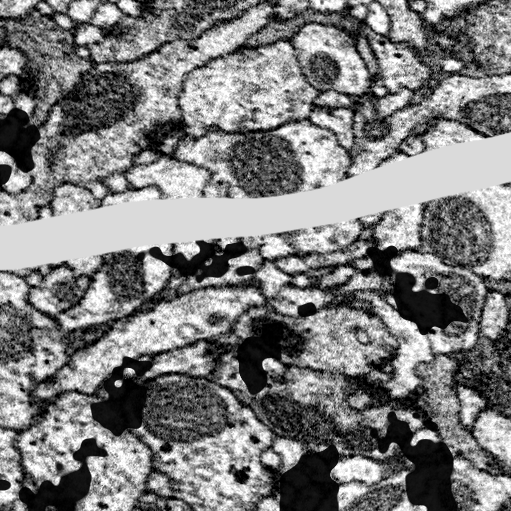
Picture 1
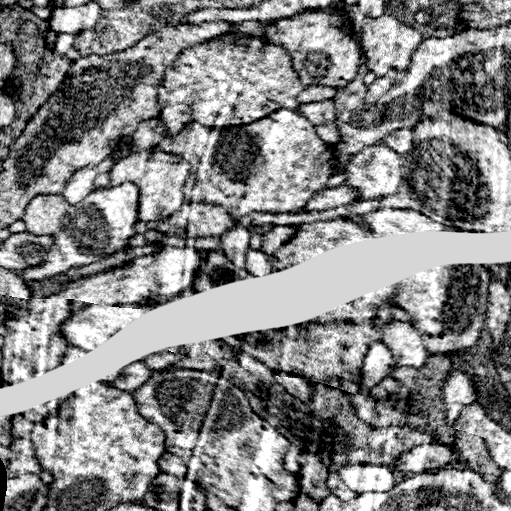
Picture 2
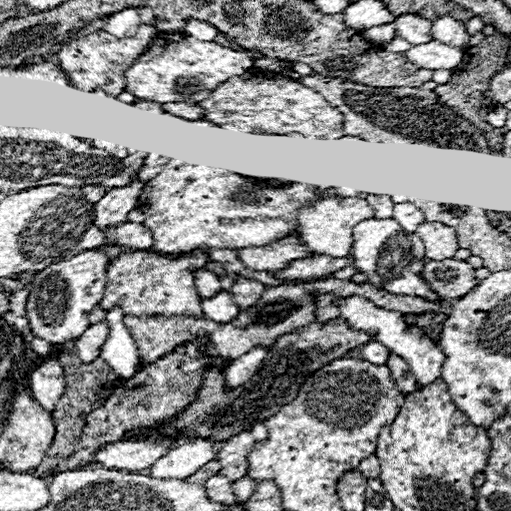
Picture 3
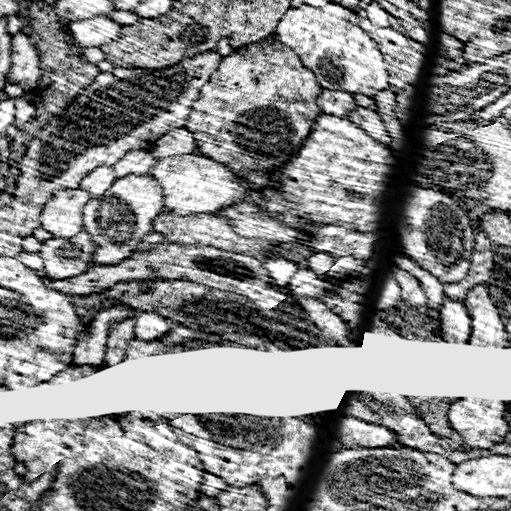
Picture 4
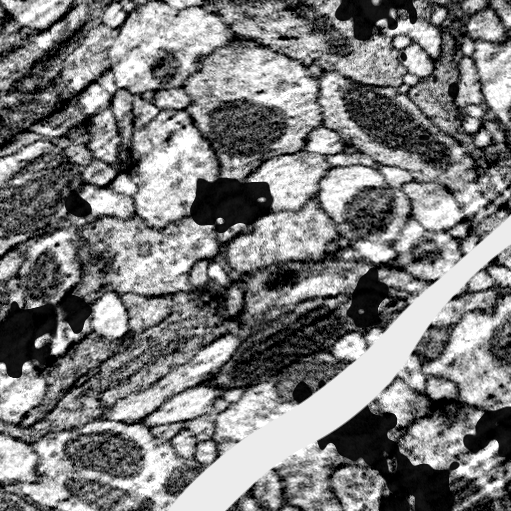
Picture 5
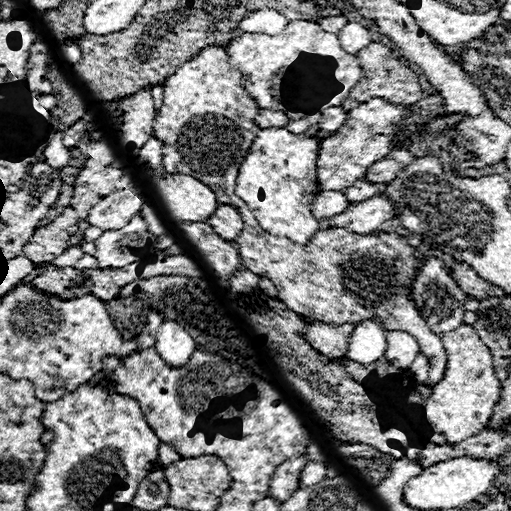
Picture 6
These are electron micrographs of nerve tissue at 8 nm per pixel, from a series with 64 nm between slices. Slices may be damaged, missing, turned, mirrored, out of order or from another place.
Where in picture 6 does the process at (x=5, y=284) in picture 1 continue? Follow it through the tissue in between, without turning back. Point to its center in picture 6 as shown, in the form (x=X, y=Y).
(x=65, y=343)

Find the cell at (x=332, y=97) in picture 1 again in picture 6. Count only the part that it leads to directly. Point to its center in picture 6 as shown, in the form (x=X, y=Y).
(x=268, y=118)

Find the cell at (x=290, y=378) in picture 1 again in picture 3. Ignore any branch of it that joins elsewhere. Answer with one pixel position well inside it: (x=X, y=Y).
(x=219, y=414)

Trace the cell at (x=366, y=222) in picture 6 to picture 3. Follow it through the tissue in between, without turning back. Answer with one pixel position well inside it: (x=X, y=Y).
(x=134, y=236)

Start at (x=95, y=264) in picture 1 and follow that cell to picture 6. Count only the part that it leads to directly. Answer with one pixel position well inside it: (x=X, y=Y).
(x=118, y=210)

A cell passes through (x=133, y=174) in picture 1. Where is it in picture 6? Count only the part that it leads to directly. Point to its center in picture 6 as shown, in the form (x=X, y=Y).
(x=179, y=198)

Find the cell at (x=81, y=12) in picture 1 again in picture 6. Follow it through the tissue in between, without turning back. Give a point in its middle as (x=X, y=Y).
(x=108, y=13)

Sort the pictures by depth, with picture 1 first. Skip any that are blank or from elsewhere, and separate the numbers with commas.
1, 2, 3, 4, 5, 6

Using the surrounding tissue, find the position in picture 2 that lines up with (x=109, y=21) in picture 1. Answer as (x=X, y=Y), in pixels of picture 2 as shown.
(x=95, y=14)

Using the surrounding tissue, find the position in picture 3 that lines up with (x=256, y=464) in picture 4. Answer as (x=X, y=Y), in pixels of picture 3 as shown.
(x=334, y=442)

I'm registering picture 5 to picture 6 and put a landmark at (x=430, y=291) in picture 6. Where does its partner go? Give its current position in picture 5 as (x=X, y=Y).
(x=50, y=273)

